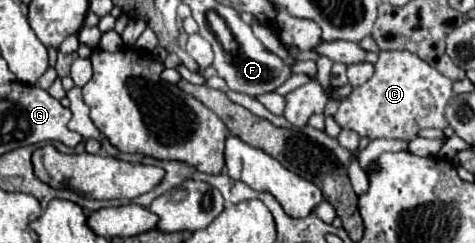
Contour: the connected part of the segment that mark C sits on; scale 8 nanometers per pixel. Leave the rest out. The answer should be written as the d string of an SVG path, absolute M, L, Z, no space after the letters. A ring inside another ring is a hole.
M379 51L373 77L355 87L353 93L339 103L339 111L333 119L341 129L351 129L371 141L379 137L411 141L421 129L445 129L449 125L445 107L453 95L451 85L451 79L409 51Z

